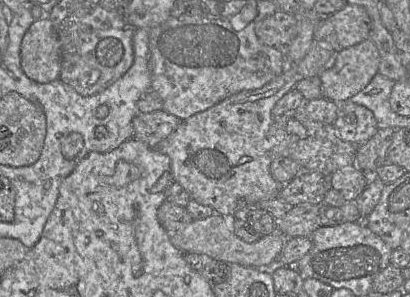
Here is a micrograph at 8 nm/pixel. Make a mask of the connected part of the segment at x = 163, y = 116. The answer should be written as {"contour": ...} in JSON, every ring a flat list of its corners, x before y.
{"contour":[[163,109,138,113,133,119,134,137,151,148,168,138,180,125,181,120]]}

